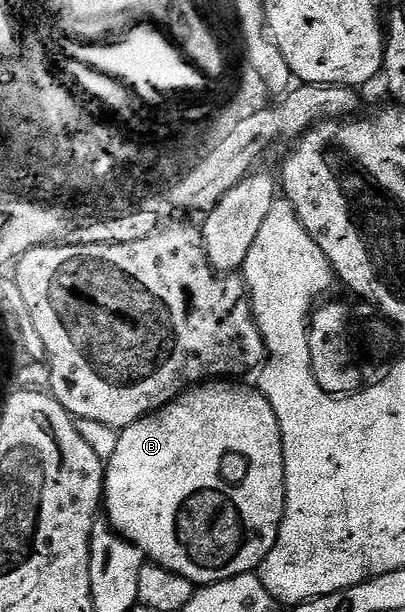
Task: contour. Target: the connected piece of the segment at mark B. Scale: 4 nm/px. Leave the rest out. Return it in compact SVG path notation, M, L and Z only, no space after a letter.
M208 381L196 385L177 396L172 403L153 411L144 419L138 419L133 425L122 428L118 432L119 440L115 443L115 452L105 463L105 482L103 498L105 513L109 522L119 535L123 535L130 543L141 548L150 562L169 569L181 577L185 577L196 585L220 583L226 579L236 579L238 575L258 572L259 566L269 557L273 545L279 536L283 510L285 509L285 461L283 460L283 442L281 429L277 421L277 413L273 413L273 405L254 386L246 387L243 381Z

